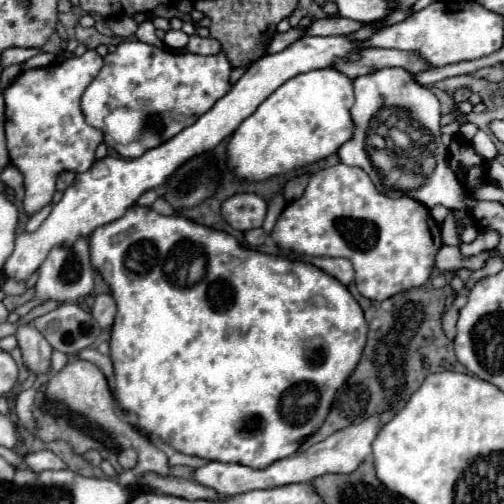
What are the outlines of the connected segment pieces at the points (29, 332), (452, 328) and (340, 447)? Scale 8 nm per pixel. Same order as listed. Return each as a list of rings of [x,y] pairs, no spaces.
[[[34,323],[18,325],[14,337],[18,339],[18,347],[24,357],[24,365],[34,373],[50,371],[50,353],[52,347],[44,341],[44,335],[34,327]]]
[[[460,295],[454,299],[452,307],[448,309],[448,313],[444,313],[442,317],[442,325],[444,325],[444,333],[448,339],[454,339],[456,337],[456,321],[458,321],[458,313],[460,309],[466,305],[466,295]]]
[[[374,413],[372,417],[364,419],[362,423],[340,429],[340,431],[332,433],[330,437],[326,437],[324,441],[312,445],[310,449],[306,449],[298,455],[274,461],[266,469],[252,469],[252,467],[244,467],[244,465],[210,461],[204,467],[198,467],[194,477],[200,485],[206,485],[206,487],[218,491],[222,497],[232,497],[232,495],[240,495],[240,493],[248,493],[248,491],[256,491],[256,489],[274,489],[280,485],[306,483],[306,481],[312,481],[314,477],[326,475],[326,473],[352,473],[372,453],[372,441],[376,439],[378,431],[380,431],[380,413]]]

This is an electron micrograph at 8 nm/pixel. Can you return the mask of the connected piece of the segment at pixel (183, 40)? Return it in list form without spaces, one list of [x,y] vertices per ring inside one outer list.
[[[168,31],[166,37],[164,37],[164,43],[170,47],[170,49],[182,49],[186,47],[188,43],[188,35],[184,31]]]

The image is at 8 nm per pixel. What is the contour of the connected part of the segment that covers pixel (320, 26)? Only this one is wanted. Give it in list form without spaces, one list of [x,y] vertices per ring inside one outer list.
[[[334,15],[334,17],[314,21],[306,29],[306,35],[348,35],[348,33],[358,31],[362,25],[364,23],[360,23],[360,21],[352,21],[352,19],[344,19],[344,17]]]

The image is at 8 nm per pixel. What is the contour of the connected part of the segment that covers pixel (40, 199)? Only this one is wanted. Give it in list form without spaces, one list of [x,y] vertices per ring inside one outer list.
[[[88,49],[80,57],[70,57],[64,59],[62,63],[54,63],[48,67],[40,69],[26,69],[22,71],[8,87],[4,87],[4,103],[6,103],[6,143],[8,143],[8,153],[12,163],[22,171],[24,175],[24,187],[26,187],[26,197],[24,197],[24,211],[28,215],[34,215],[42,207],[52,203],[52,195],[56,191],[56,179],[62,171],[74,171],[82,173],[88,171],[90,165],[94,163],[94,151],[96,147],[104,141],[102,133],[94,127],[90,127],[84,121],[84,115],[80,111],[80,95],[84,89],[92,83],[96,73],[102,69],[102,57]]]

